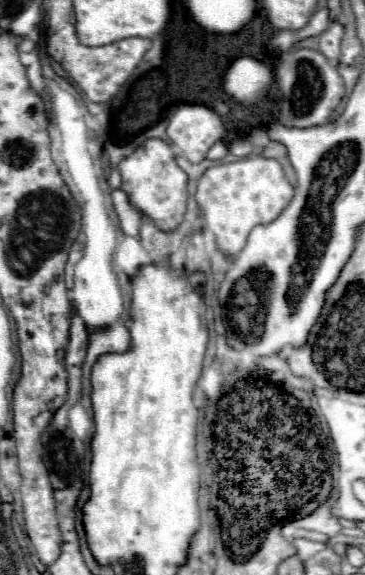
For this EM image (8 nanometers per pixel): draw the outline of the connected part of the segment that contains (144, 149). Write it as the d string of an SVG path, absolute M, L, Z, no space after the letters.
M146 140L134 154L126 156L118 164L118 170L122 174L122 190L130 196L132 206L136 206L146 218L154 220L158 228L170 232L182 222L186 212L188 176L184 174L184 170L180 170L172 148L164 140Z

